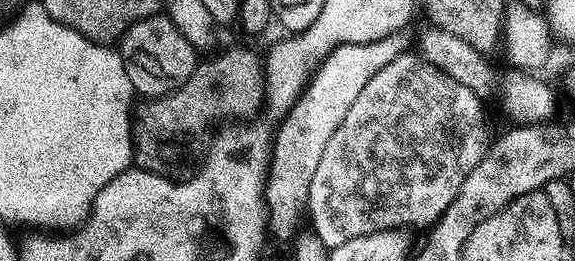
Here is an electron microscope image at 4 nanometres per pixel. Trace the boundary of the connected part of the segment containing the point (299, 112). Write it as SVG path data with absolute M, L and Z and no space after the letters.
M328 69L324 71L318 81L310 78L307 86L297 99L297 103L290 113L281 121L279 127L275 128L272 140L272 158L268 161L268 184L264 187L264 206L268 208L268 226L271 234L276 234L280 239L291 240L297 234L301 217L307 212L307 197L309 196L310 181L314 181L314 173L318 169L318 164L322 157L322 152L326 150L326 145L330 137L334 137L334 129L342 125L346 113L350 110L350 105L354 105L354 100L358 98L358 93L362 93L362 88L366 83L352 81L348 85L332 85L332 75L328 77Z

